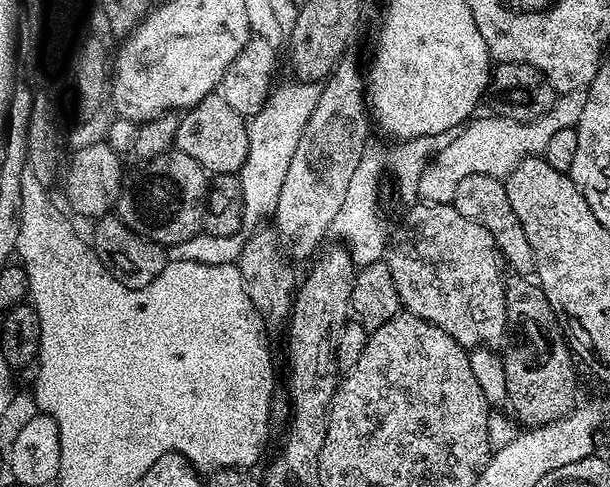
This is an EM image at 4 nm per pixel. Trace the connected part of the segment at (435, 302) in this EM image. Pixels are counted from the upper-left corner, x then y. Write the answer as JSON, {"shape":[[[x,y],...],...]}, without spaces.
{"shape":[[[415,201],[408,207],[411,208],[408,209],[407,216],[404,217],[403,224],[399,227],[399,232],[396,235],[394,232],[393,238],[390,240],[385,252],[385,262],[389,265],[389,273],[393,273],[393,285],[397,285],[397,293],[399,294],[402,310],[408,315],[416,315],[433,325],[437,325],[441,329],[445,329],[445,333],[449,333],[449,337],[453,337],[462,347],[468,349],[484,345],[496,345],[495,343],[501,342],[503,334],[509,331],[507,306],[505,305],[505,267],[501,262],[501,256],[497,245],[493,241],[493,237],[481,225],[469,221],[469,217],[463,217],[461,213],[457,213],[457,209],[451,203],[424,203],[422,201]]]}

